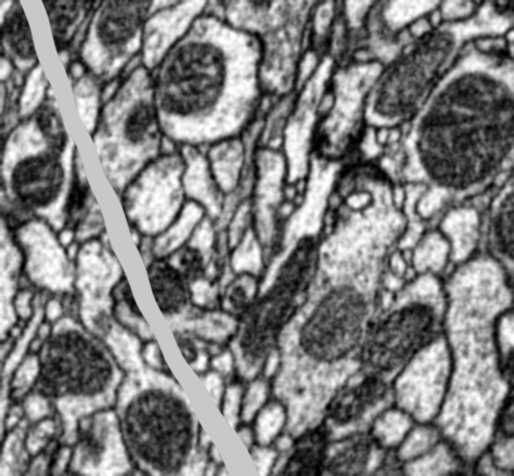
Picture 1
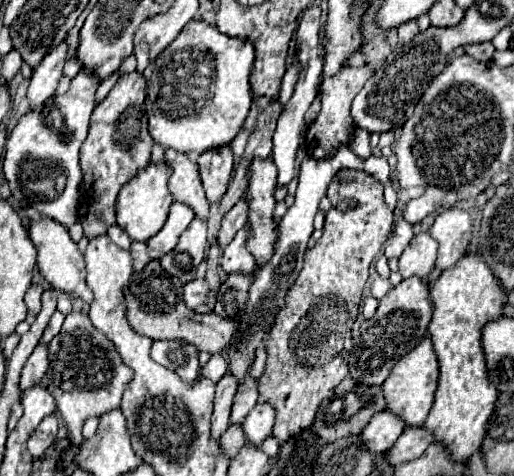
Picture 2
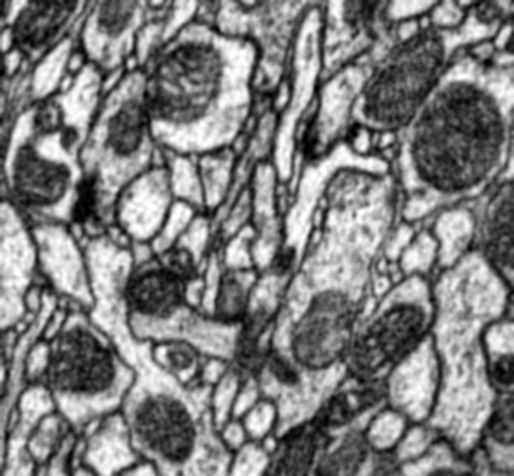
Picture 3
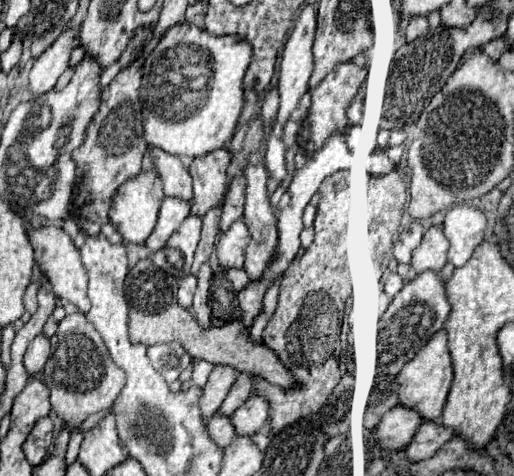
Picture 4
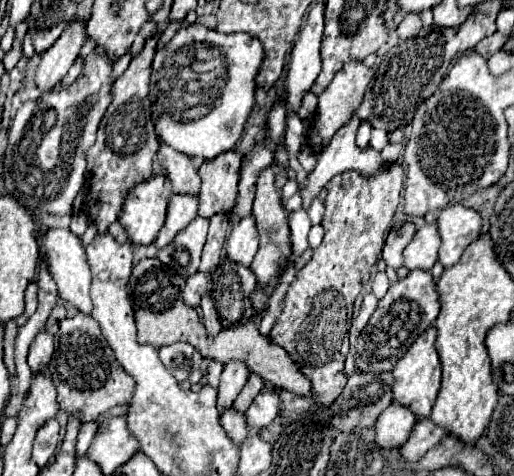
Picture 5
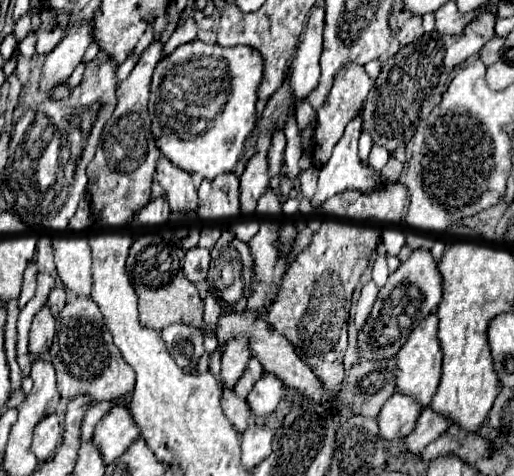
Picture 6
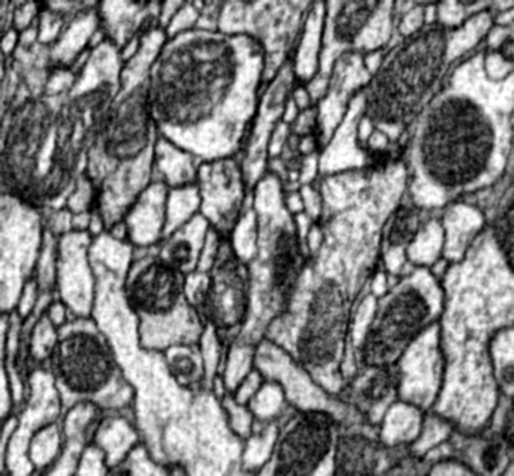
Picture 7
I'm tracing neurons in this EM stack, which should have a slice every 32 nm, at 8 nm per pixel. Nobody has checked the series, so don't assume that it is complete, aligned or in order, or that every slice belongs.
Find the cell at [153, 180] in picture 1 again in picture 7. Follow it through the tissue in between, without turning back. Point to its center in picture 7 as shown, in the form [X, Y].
[146, 217]

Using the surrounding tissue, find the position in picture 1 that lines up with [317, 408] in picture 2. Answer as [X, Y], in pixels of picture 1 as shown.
[331, 402]

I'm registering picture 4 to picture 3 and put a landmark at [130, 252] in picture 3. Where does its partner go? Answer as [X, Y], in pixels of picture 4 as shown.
[125, 252]

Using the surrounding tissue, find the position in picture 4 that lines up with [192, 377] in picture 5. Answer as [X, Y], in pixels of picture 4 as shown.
[180, 377]

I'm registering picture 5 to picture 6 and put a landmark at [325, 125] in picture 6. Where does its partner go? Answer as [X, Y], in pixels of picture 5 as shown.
[325, 112]

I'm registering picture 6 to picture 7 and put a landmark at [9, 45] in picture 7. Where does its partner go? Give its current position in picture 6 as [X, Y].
[9, 51]

